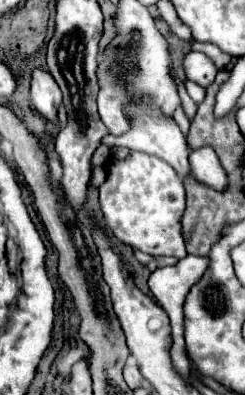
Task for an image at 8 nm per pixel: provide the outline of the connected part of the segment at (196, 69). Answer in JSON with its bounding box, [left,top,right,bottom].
[182,52,216,82]

